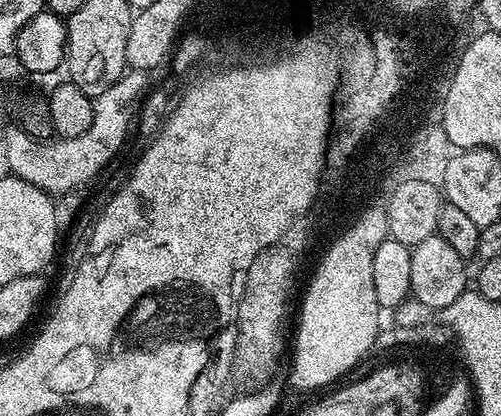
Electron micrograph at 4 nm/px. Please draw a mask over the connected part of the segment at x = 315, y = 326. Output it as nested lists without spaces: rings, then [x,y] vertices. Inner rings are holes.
[[[379,208],[359,216],[324,252],[307,286],[303,307],[300,310],[298,307],[299,331],[293,334],[295,355],[291,358],[291,382],[299,390],[322,391],[338,383],[342,374],[349,373],[367,353],[372,352],[379,335],[381,308],[377,304],[377,291],[373,289],[373,252],[377,252],[384,238],[388,237],[387,212]]]

